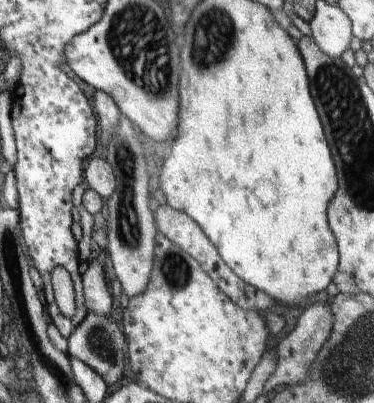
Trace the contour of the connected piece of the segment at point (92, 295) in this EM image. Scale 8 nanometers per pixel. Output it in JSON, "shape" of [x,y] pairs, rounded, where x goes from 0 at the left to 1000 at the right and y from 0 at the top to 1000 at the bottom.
{"shape":[[[267,645],[235,650],[235,670],[219,680],[225,754],[230,754],[235,779],[251,774],[262,784],[289,784],[299,734],[289,734],[289,720],[283,720],[283,705],[278,705],[278,680],[273,680],[267,660],[273,660]]]}

